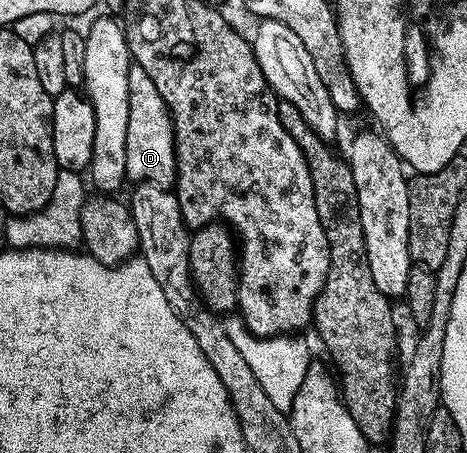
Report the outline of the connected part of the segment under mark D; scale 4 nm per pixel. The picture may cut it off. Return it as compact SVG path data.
M136 65L130 66L127 77L127 165L125 174L134 184L156 183L169 185L177 178L177 158L173 144L173 122L169 116L163 97L159 97L159 89L155 89L155 81L143 73Z

